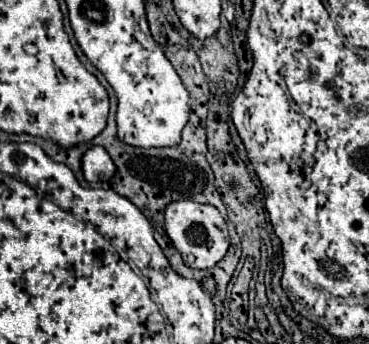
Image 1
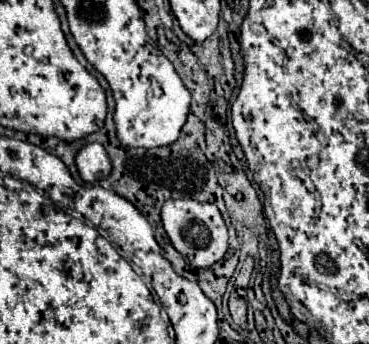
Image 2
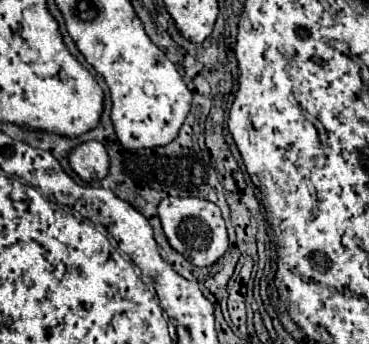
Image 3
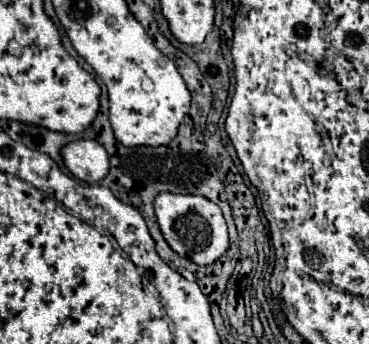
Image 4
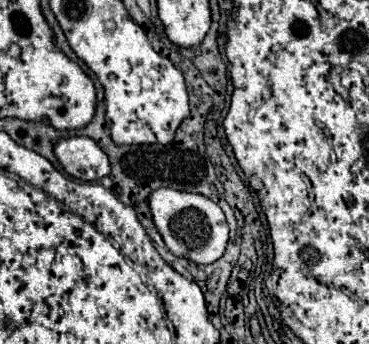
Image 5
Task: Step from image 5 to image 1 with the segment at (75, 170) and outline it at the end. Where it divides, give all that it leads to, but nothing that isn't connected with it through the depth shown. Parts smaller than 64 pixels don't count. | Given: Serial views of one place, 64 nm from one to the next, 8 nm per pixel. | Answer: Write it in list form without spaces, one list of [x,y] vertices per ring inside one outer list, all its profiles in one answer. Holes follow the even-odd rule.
[[[92,146],[82,156],[82,170],[88,182],[104,182],[116,174],[116,166],[102,146]]]

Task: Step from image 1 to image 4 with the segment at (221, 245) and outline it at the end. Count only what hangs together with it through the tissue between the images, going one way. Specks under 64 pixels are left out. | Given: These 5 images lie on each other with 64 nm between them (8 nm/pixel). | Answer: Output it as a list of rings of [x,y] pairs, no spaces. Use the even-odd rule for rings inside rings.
[[[162,192],[154,200],[154,210],[166,242],[180,256],[186,256],[192,262],[204,266],[204,264],[216,262],[228,250],[229,236],[226,232],[226,220],[218,204],[210,202],[208,198],[192,196],[192,194],[182,196],[182,194]]]

